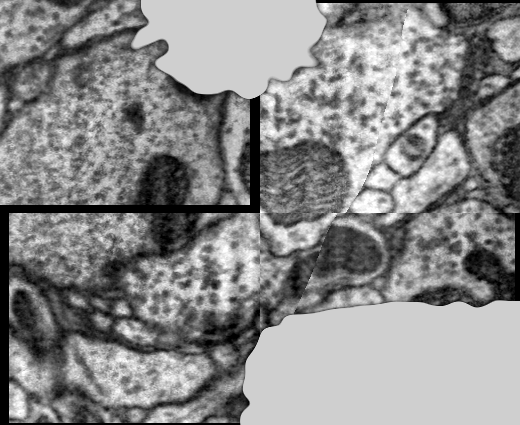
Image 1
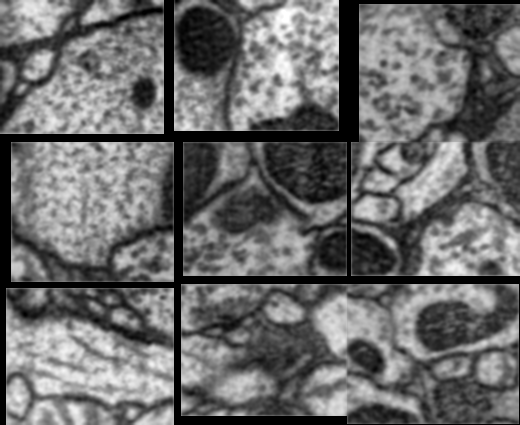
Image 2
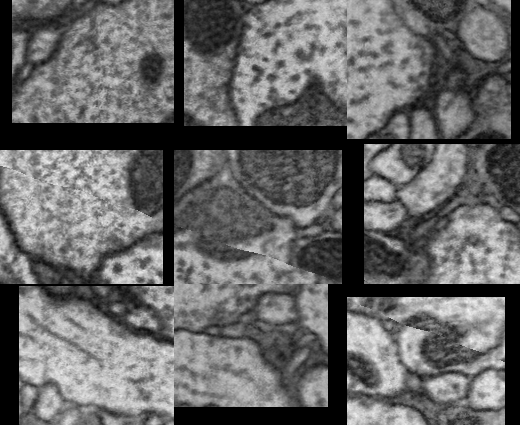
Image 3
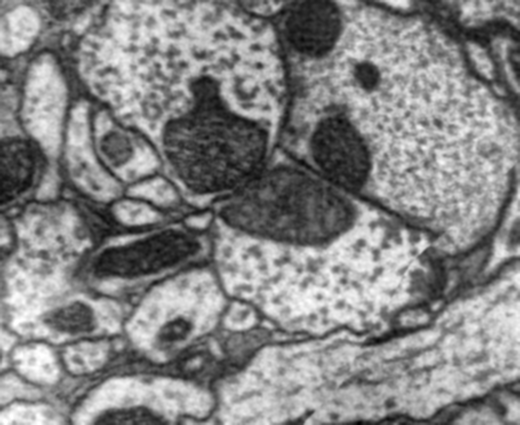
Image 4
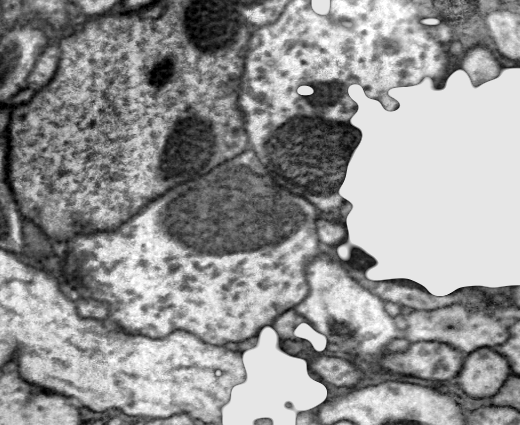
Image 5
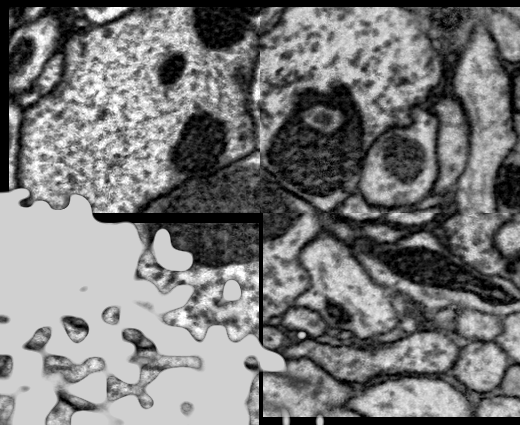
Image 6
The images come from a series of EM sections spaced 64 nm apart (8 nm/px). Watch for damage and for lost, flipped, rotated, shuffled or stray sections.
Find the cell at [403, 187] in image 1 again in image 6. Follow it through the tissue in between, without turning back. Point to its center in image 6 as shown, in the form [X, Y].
[453, 152]

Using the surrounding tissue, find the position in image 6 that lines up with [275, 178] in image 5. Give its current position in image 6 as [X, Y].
[274, 184]

